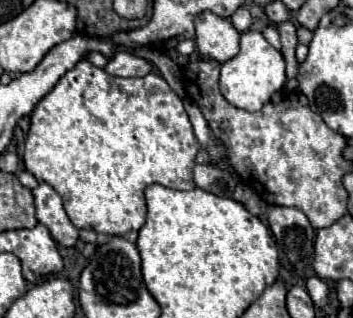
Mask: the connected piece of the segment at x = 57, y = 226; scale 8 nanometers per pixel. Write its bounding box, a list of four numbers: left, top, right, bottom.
[31,183,77,247]

